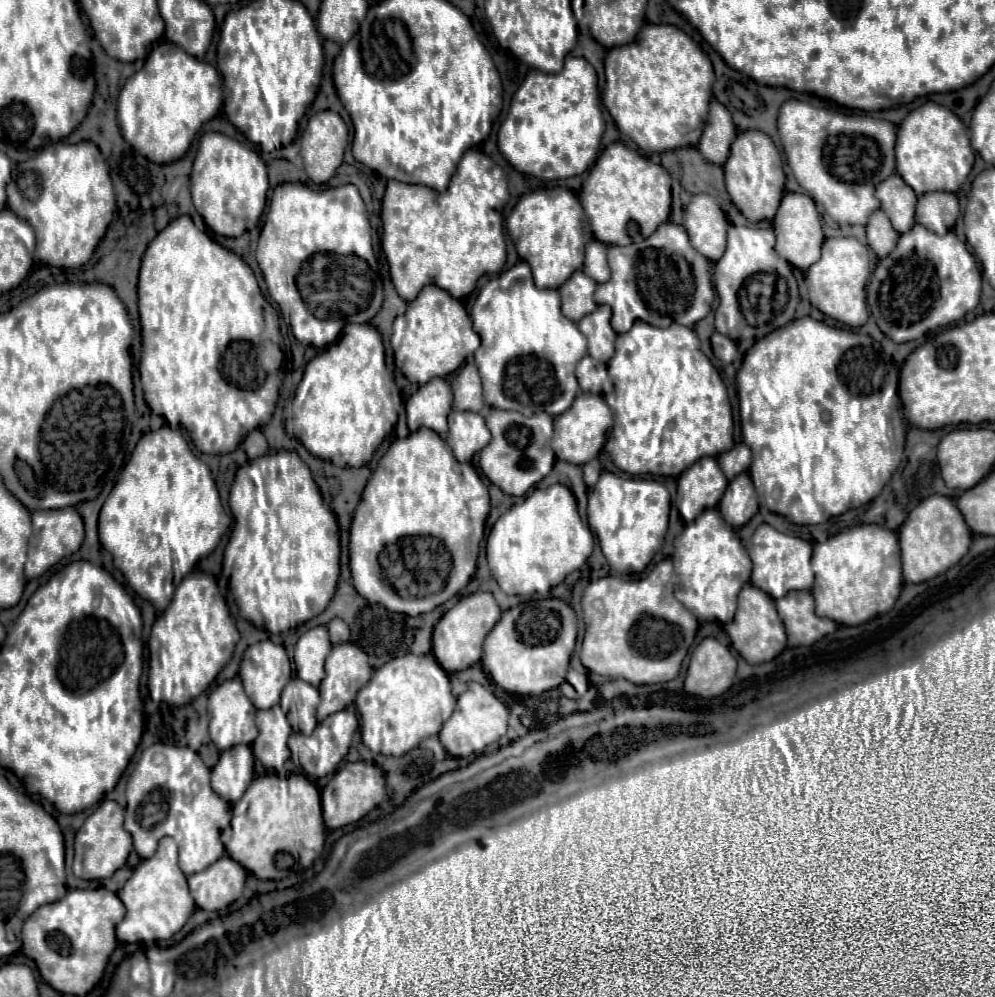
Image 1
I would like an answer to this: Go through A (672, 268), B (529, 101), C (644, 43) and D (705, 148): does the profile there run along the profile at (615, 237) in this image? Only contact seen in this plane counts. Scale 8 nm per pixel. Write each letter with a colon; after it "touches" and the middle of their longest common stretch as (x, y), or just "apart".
A: touches (632, 242)
B: touches (594, 163)
C: touches (641, 151)
D: apart

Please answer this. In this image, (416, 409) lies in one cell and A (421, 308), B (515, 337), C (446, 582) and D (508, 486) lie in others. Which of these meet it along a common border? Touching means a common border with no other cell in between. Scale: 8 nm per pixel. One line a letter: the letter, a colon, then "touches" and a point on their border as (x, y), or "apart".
A: touches (432, 378)
B: apart
C: touches (428, 428)
D: apart

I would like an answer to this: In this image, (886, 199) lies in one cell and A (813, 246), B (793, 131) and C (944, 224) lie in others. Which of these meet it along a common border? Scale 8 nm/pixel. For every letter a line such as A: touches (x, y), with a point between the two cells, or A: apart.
A: apart
B: touches (877, 185)
C: touches (914, 209)

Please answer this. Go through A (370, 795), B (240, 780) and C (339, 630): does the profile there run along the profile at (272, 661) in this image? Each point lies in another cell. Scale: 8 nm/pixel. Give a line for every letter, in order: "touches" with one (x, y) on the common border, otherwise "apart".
A: apart
B: apart
C: apart

